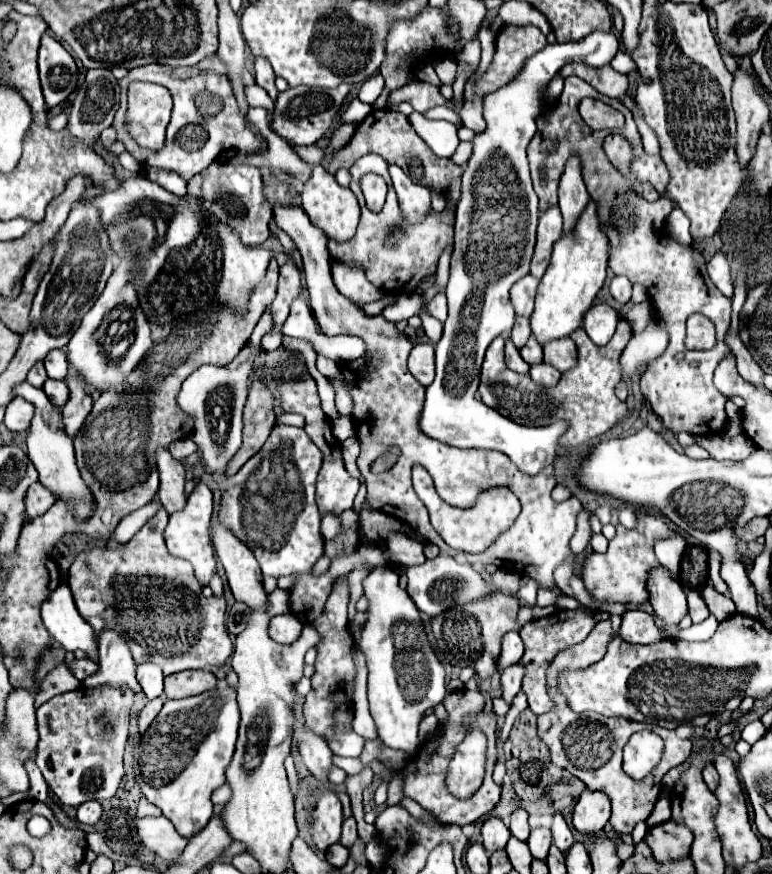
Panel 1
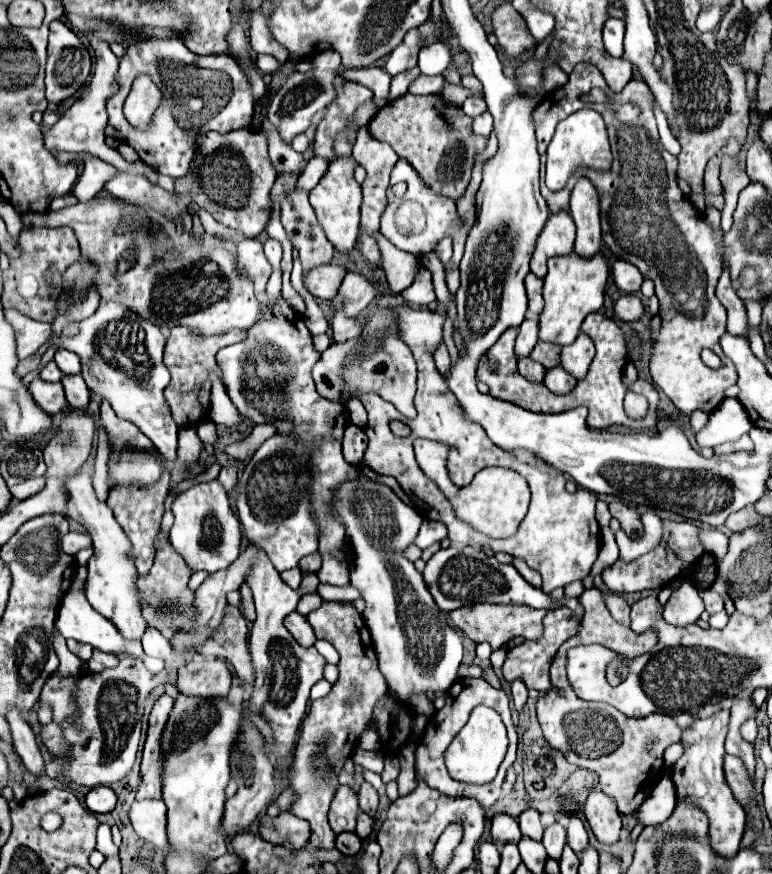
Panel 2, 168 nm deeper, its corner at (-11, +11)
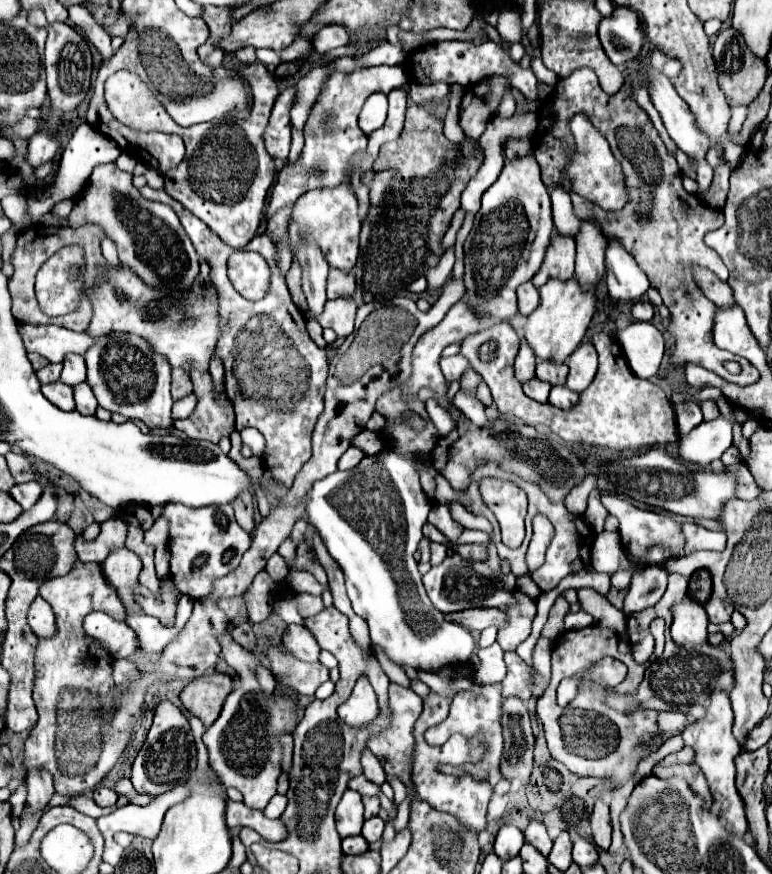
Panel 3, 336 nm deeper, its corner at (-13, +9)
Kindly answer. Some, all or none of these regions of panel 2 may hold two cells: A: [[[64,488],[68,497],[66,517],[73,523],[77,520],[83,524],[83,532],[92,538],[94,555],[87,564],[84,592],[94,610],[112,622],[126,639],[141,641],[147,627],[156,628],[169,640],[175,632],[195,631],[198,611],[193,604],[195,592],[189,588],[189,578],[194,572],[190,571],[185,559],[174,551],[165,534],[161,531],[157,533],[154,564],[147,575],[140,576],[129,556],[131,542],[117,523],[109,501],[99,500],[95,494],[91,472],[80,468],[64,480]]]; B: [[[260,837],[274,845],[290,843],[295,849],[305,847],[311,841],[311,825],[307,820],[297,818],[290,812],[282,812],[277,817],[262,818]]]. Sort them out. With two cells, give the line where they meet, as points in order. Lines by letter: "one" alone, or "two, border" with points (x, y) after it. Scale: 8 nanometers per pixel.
A: two, border (137, 574), (135, 584), (140, 604), (140, 613), (148, 626)
B: one

